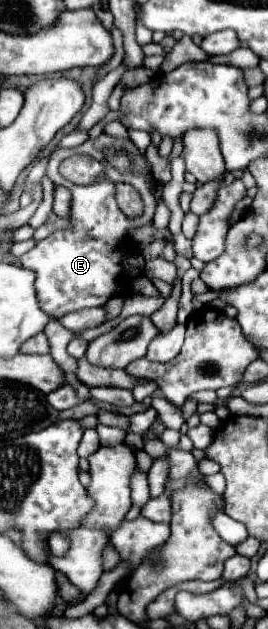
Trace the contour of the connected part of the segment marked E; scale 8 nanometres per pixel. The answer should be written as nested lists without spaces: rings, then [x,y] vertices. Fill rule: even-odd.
[[[101,134],[95,140],[87,140],[81,146],[75,148],[61,148],[57,150],[49,164],[47,164],[47,176],[51,178],[53,184],[61,184],[67,186],[73,194],[73,202],[71,202],[71,218],[69,230],[61,230],[61,232],[53,232],[51,236],[47,236],[45,240],[37,242],[37,246],[21,256],[21,264],[25,268],[31,268],[37,272],[37,294],[39,294],[39,302],[43,306],[43,310],[47,314],[51,314],[53,318],[61,318],[63,314],[69,312],[77,312],[83,308],[91,308],[91,306],[103,306],[109,298],[111,292],[117,290],[121,278],[123,278],[123,252],[119,250],[119,242],[121,238],[127,238],[127,230],[129,228],[137,228],[147,224],[149,220],[153,220],[155,214],[155,198],[149,190],[149,182],[143,178],[141,170],[145,168],[145,156],[135,148],[135,144],[131,140],[123,142],[117,140],[109,134]],[[107,148],[121,148],[125,150],[131,160],[133,160],[133,168],[131,172],[119,172],[115,170],[115,166],[111,166],[105,160],[105,150]],[[73,154],[87,154],[95,160],[99,160],[105,170],[109,180],[103,182],[95,182],[91,186],[77,186],[77,184],[69,184],[61,174],[59,174],[59,164],[73,156]],[[117,182],[127,182],[131,184],[143,198],[143,202],[147,204],[147,212],[141,214],[139,218],[127,218],[117,202],[115,202],[115,184]]]

